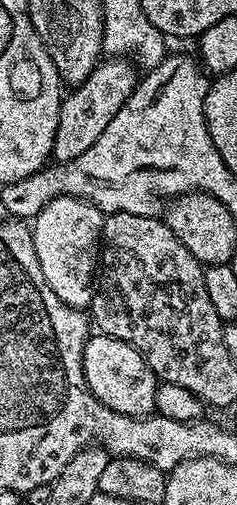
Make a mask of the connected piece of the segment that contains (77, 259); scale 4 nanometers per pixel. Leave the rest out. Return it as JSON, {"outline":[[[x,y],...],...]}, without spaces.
{"outline":[[[69,196],[51,201],[32,223],[34,250],[46,282],[67,306],[88,309],[97,282],[104,214],[96,206]]]}

